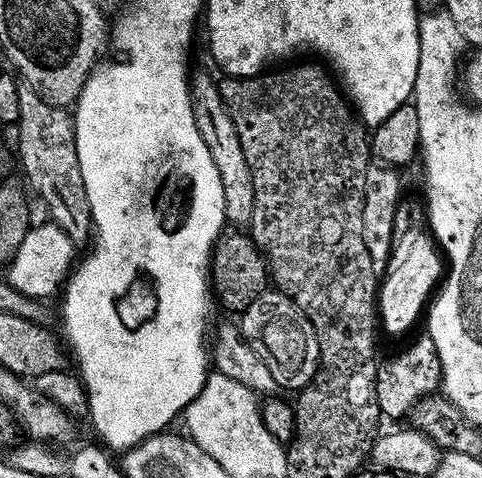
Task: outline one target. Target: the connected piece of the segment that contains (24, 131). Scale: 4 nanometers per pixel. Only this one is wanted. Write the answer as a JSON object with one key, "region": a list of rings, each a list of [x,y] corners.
{"region":[[[20,86],[18,102],[22,102],[22,114],[16,144],[20,147],[20,164],[28,175],[26,184],[33,193],[40,195],[51,223],[70,237],[73,245],[80,246],[93,235],[90,202],[86,198],[86,186],[82,182],[82,166],[78,166],[76,122],[73,113],[66,108],[50,106],[50,102],[27,86]]]}

